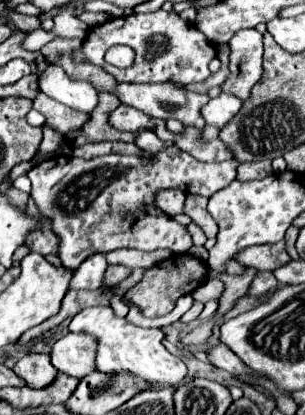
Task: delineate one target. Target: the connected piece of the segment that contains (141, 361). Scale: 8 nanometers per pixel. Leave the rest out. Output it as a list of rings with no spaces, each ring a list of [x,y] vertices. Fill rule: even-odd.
[[[88,307],[80,311],[70,321],[70,331],[86,331],[98,339],[98,353],[96,353],[96,369],[104,373],[120,373],[130,371],[136,377],[150,381],[154,387],[176,387],[186,377],[186,365],[174,357],[164,345],[164,331],[162,329],[144,329],[138,325],[128,323],[124,317],[116,317],[110,307]]]

